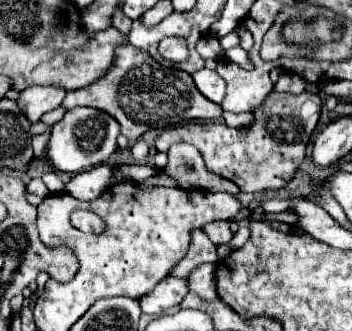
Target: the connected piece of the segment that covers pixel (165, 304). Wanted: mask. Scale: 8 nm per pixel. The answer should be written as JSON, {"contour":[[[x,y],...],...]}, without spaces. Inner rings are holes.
{"contour":[[[165,278],[163,282],[159,282],[155,286],[153,292],[145,294],[139,302],[141,302],[141,310],[145,314],[161,314],[167,308],[179,304],[187,294],[187,282],[183,278]]]}

